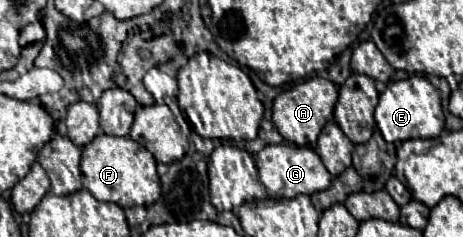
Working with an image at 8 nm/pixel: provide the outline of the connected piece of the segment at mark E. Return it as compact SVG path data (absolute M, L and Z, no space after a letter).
M420 75L390 83L388 89L380 95L380 103L376 107L374 119L382 137L388 143L398 143L408 139L432 139L438 137L444 129L444 113L442 113L438 89L426 77Z

